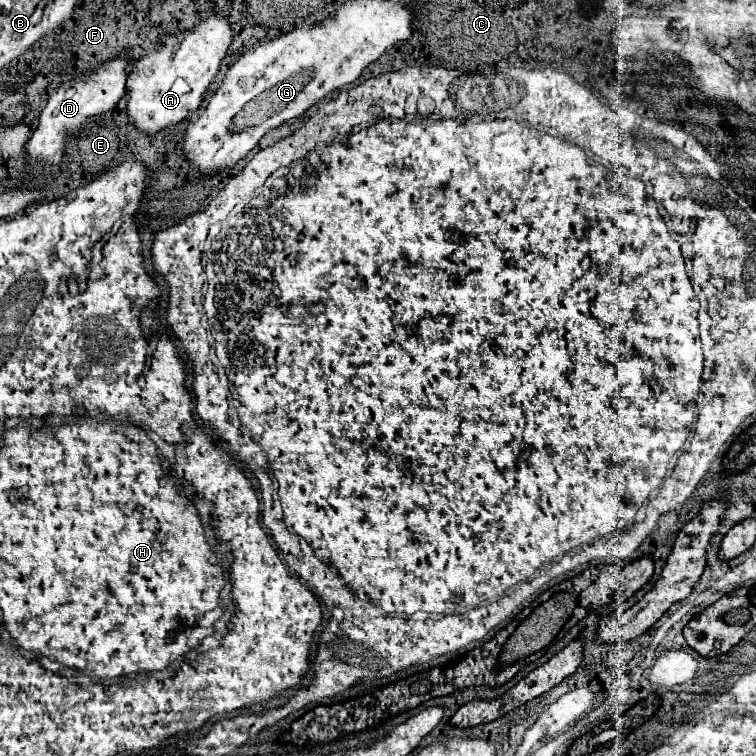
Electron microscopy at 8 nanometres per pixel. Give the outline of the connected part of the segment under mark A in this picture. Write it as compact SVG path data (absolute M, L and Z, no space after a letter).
M210 12L200 24L196 24L190 30L184 32L176 32L176 34L162 34L160 36L160 48L148 52L146 56L142 56L134 68L132 74L128 78L128 118L130 122L134 122L140 130L148 132L148 134L156 134L162 128L174 126L178 122L182 122L190 112L198 110L198 106L204 100L204 94L208 92L214 76L220 70L220 64L228 52L228 46L232 44L234 38L234 30L232 24L228 20L228 16L224 12Z

